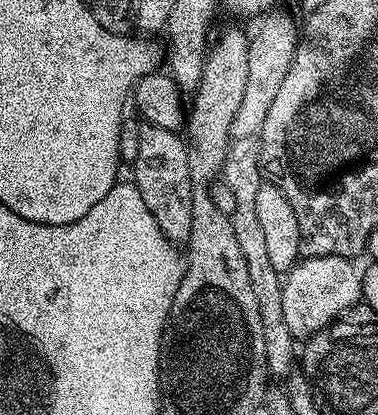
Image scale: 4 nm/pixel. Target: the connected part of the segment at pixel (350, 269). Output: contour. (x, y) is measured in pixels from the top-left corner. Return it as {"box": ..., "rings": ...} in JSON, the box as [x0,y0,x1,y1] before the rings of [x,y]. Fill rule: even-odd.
{"box":[281,256,362,338],"rings":[[[308,256],[281,277],[284,322],[295,338],[308,338],[321,328],[327,328],[342,313],[362,300],[362,272],[354,269],[355,261],[345,256]]]}

